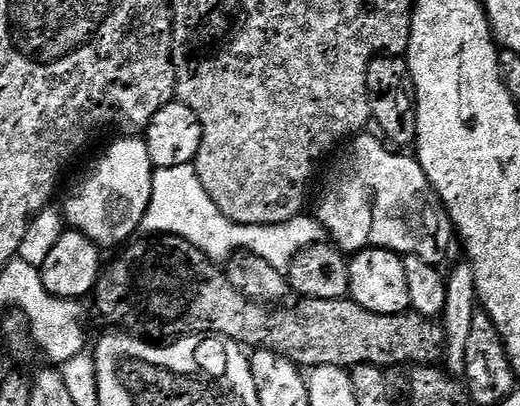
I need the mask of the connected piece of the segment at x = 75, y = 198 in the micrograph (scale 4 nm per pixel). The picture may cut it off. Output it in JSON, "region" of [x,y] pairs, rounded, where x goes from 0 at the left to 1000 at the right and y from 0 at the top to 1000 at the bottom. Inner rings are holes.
{"region":[[[267,333],[252,335],[260,337],[237,337],[217,350],[192,382],[175,429],[131,480],[121,505],[127,552],[192,608],[235,606],[250,596],[269,571],[275,532],[287,510],[298,416],[287,392],[281,345]]]}

